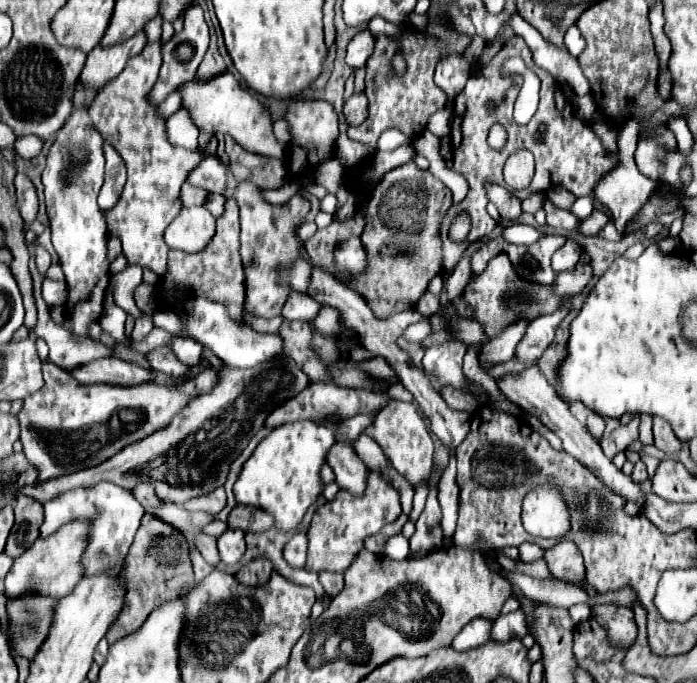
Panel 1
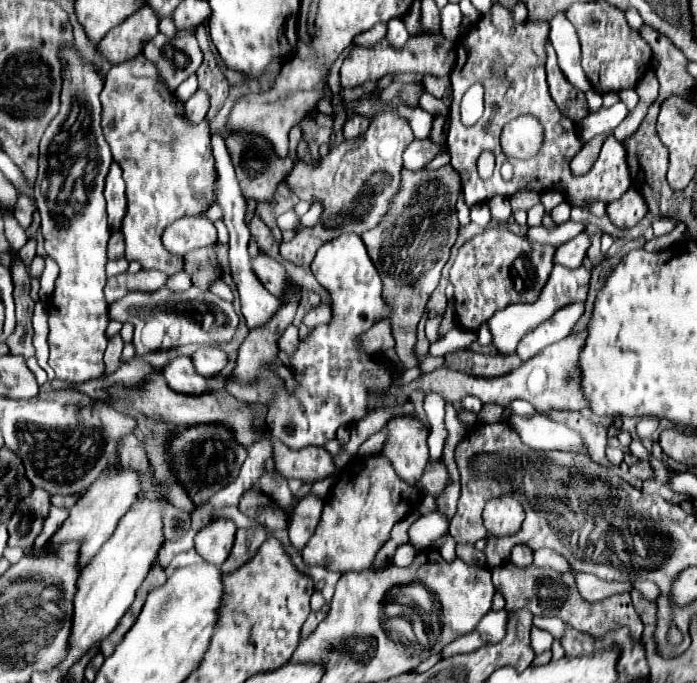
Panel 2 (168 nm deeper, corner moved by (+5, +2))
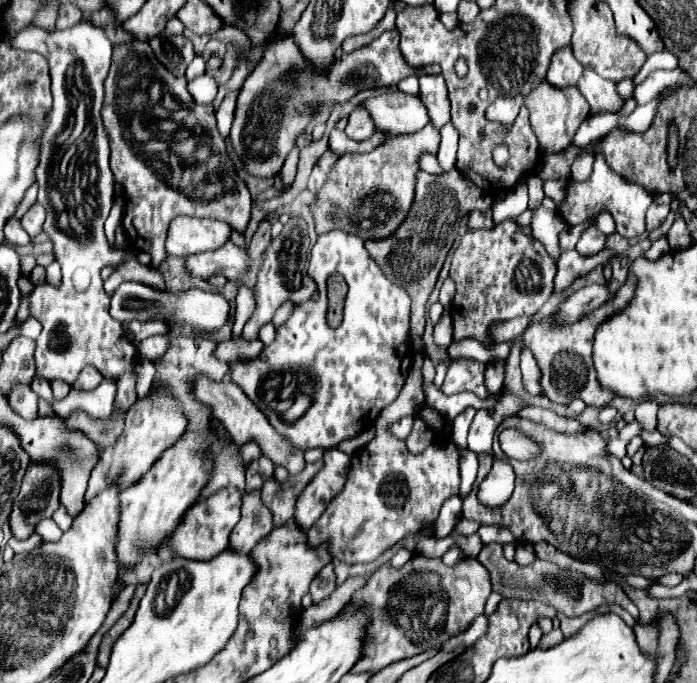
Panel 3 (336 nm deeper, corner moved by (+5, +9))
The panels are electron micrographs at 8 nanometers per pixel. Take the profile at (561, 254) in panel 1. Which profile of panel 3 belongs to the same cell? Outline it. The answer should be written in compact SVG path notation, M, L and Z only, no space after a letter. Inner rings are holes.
M588 228L588 230L582 232L582 236L580 236L578 244L576 244L576 250L578 250L578 254L582 254L582 256L598 254L598 252L604 248L604 240L606 240L606 236L604 236L600 230Z

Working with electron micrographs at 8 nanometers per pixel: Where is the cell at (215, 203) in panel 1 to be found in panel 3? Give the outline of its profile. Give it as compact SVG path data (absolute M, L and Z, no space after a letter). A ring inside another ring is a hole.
M228 240L218 250L198 252L198 254L188 256L186 268L194 276L210 278L214 274L224 274L228 280L240 280L250 270L250 256L244 248Z

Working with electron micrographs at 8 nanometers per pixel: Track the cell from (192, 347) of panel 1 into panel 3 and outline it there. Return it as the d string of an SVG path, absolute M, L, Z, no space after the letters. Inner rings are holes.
M230 338L226 342L220 342L214 350L214 356L222 362L232 362L232 360L242 360L242 358L256 358L262 352L264 344L262 340L252 340L246 342L244 338Z

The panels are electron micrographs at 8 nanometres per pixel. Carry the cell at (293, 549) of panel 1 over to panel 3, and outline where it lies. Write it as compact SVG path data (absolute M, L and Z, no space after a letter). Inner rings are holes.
M326 450L324 468L314 476L314 480L302 490L296 500L294 520L298 528L308 530L326 510L328 502L340 492L346 482L350 456L340 450Z

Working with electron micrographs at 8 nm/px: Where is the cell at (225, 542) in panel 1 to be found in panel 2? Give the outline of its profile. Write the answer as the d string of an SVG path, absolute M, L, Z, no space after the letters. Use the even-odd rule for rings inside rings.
M226 517L212 519L208 527L202 527L196 533L194 549L204 561L220 567L230 555L230 549L234 545L234 535L236 535L236 525L232 519Z

